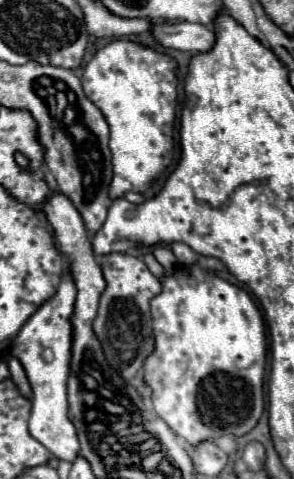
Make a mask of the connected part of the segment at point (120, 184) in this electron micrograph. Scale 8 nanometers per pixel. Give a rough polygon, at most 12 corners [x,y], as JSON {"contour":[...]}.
{"contour":[[113,40],[81,76],[111,128],[109,196],[169,166],[175,70]]}

